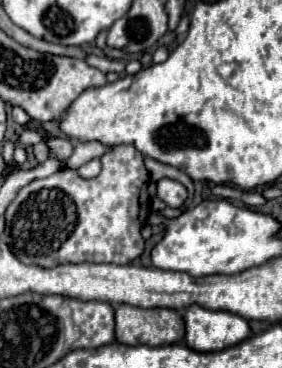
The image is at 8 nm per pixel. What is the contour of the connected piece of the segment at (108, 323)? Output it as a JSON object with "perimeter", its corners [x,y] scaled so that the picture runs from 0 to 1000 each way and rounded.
{"perimeter":[[[241,815],[241,826],[255,837],[255,875],[284,897],[284,918],[270,924],[262,940],[248,940],[248,951],[262,951],[262,946],[348,946],[348,940],[411,929],[404,832],[390,832],[383,821],[277,821],[277,815]]]}

